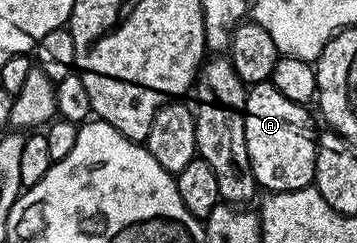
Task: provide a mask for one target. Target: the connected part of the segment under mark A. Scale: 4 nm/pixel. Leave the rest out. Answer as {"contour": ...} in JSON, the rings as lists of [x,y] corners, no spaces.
{"contour":[[[270,81],[251,85],[246,92],[246,139],[252,172],[266,192],[302,190],[314,181],[318,139],[314,122],[301,102],[280,96]]]}

